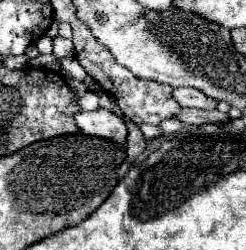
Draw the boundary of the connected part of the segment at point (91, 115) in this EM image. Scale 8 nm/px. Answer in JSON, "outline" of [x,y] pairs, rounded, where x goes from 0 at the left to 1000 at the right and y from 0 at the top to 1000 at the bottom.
{"outline":[[[419,428],[386,444],[329,436],[305,452],[305,492],[346,540],[394,540],[394,548],[451,556],[484,580],[508,580],[508,548],[516,548],[508,492],[484,460],[451,452],[443,436],[419,436]]]}

